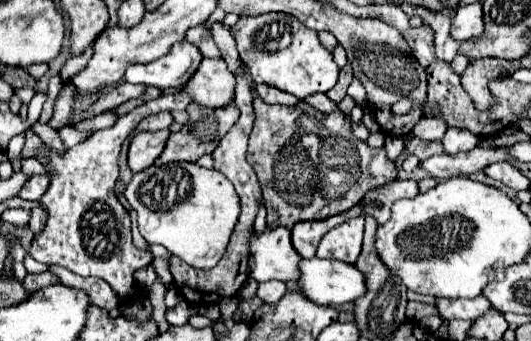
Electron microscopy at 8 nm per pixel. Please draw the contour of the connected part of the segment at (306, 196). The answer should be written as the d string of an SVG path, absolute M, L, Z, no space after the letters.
M255 99L253 107L255 107L255 125L249 135L247 163L255 169L263 185L263 199L267 207L269 225L275 223L291 229L299 221L327 219L331 215L339 215L355 207L361 201L363 193L367 193L369 189L381 187L397 179L395 163L389 161L387 151L385 149L375 151L365 141L359 141L351 133L349 115L345 115L341 109L325 115L305 103L285 107L285 105L267 105L261 99Z

